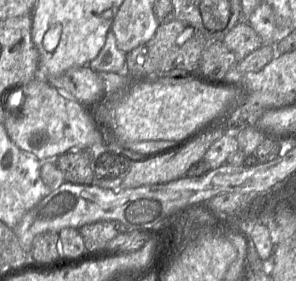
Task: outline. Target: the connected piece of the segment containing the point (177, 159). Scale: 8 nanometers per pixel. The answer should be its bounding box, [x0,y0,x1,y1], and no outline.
[121,129,224,188]

